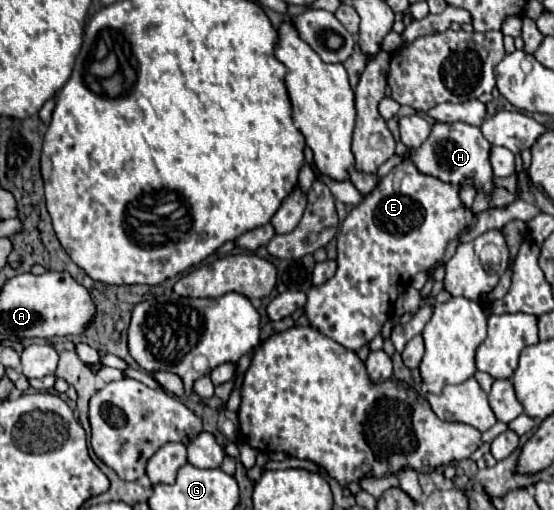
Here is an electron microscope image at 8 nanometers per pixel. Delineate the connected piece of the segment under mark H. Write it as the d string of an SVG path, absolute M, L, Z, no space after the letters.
M434 123L430 137L418 149L412 149L414 165L420 173L434 175L446 183L462 185L464 179L474 179L476 189L492 195L492 167L490 167L490 143L484 139L482 131L468 123Z

